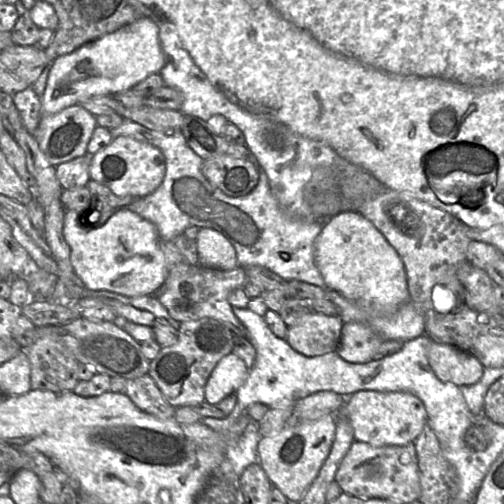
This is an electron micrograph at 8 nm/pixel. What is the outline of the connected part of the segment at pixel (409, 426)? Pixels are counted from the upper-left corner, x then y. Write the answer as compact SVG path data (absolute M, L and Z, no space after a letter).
M359 391L346 399L343 410L338 414L341 413L352 426L354 439L374 447L413 443L428 422L423 402L409 392Z

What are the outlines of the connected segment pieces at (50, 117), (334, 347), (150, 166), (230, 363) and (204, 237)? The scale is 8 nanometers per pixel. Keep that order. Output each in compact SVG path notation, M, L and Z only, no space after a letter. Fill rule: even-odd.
M75 104L57 113L42 115L34 136L47 161L52 166L58 166L87 154L89 141L97 126L96 116L81 104Z
M311 312L299 324L288 328L286 341L308 357L337 352L343 324L340 316Z
M126 135L113 138L108 146L91 156L90 179L105 185L119 196L141 198L152 194L162 184L165 171L165 157L159 148Z
M236 354L224 357L212 372L205 388L205 401L217 405L245 383L249 368Z
M206 227L200 228L195 241L199 264L222 270L230 270L239 266L235 248L217 230Z

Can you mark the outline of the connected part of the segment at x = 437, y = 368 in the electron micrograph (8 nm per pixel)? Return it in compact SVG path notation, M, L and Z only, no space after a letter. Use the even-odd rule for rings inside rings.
M429 340L427 356L435 375L458 387L477 383L484 372L475 356L451 345Z

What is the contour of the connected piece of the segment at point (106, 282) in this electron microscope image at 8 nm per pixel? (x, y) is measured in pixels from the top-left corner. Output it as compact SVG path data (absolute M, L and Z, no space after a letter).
M126 207L117 209L99 226L93 226L85 215L67 209L64 215L63 233L70 247L70 261L74 272L87 289L107 290L130 297L155 295L169 274L157 227Z

